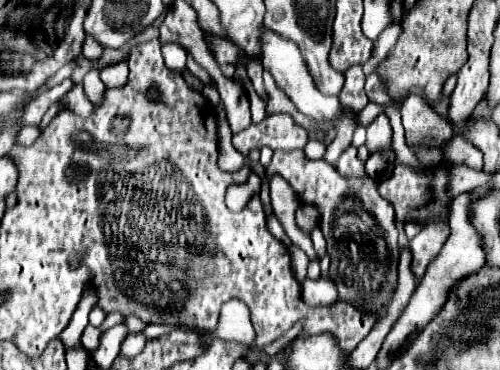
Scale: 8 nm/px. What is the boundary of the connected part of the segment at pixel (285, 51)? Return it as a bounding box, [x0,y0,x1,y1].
[261,29,357,165]

